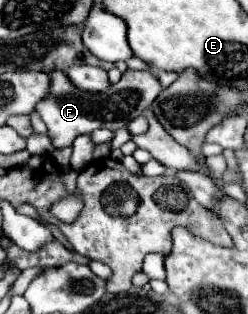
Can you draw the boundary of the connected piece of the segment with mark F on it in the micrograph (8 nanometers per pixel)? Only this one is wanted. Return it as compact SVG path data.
M63 71L49 73L51 85L49 85L49 97L43 99L43 103L37 103L37 111L47 125L47 135L55 149L63 149L73 143L75 137L93 133L95 129L111 129L117 131L121 127L127 127L135 117L139 117L161 93L161 83L153 71L125 71L121 81L115 85L109 85L103 93L89 93L73 87L69 83L69 77Z

